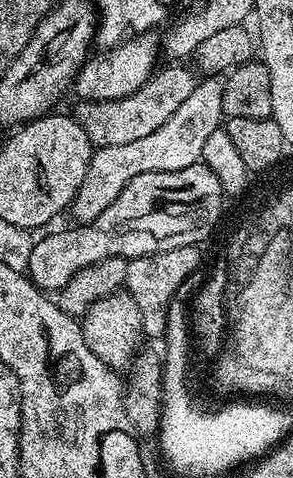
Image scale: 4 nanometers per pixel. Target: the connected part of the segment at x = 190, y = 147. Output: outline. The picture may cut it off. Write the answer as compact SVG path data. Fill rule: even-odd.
M220 76L200 78L193 93L189 93L189 98L177 108L177 113L173 113L173 117L169 117L169 121L165 121L165 125L159 129L126 145L109 145L92 150L85 181L69 208L74 222L82 225L101 217L101 213L105 213L105 209L117 201L121 189L125 189L125 185L129 185L129 181L141 173L176 171L200 162L209 133L220 130L225 119L221 105L222 92L223 79Z

